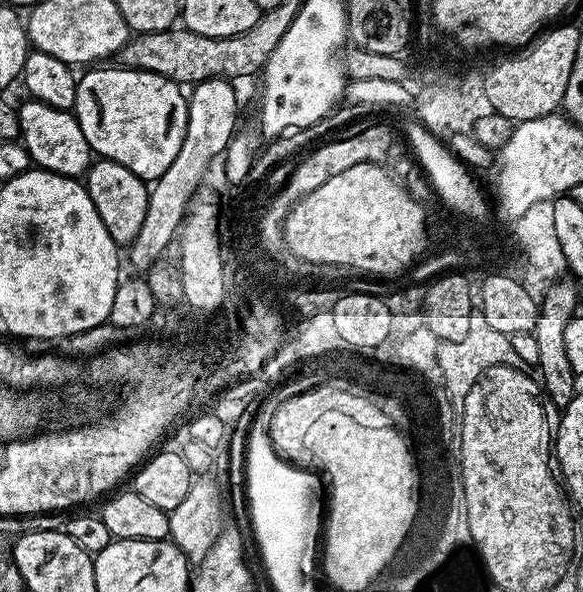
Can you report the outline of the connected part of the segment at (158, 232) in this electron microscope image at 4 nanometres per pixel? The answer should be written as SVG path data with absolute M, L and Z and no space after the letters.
M223 77L209 78L195 85L188 101L187 134L182 148L170 167L151 185L146 217L142 229L128 248L130 262L136 272L146 272L155 261L167 252L170 242L175 241L188 210L192 194L203 180L212 159L221 157L232 141L238 118L238 100L235 86Z

